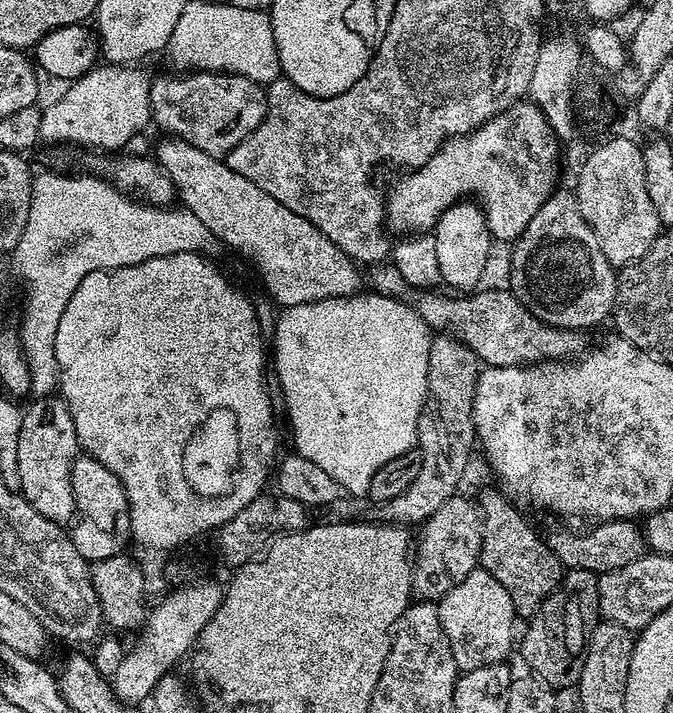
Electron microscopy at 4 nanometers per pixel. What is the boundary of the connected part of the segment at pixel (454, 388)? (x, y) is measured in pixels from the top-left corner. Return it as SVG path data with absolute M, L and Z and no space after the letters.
M447 334L435 335L431 339L430 346L430 358L427 360L428 392L423 409L420 412L420 421L416 431L418 447L423 455L422 470L418 470L418 478L414 478L414 482L405 492L398 494L398 498L379 505L379 519L390 524L401 526L423 525L424 521L428 520L435 510L438 510L459 491L458 486L470 460L472 448L475 449L476 446L476 427L474 427L472 420L472 402L476 393L477 378L482 371L481 361L464 343Z

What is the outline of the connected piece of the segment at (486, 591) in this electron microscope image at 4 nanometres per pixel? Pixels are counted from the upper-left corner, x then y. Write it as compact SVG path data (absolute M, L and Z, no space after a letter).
M483 570L471 572L438 601L440 621L450 638L457 669L461 673L478 667L499 664L513 651L512 635L516 632L516 607L506 594L506 586Z

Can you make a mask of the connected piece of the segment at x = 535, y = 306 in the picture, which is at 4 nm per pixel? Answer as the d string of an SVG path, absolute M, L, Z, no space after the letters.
M553 191L552 197L543 204L530 218L530 226L516 241L512 252L512 284L511 292L518 297L525 306L551 328L567 328L569 330L585 330L595 324L607 321L612 314L612 307L616 301L616 273L617 269L602 254L602 246L590 230L586 218L578 210L578 202L571 191Z

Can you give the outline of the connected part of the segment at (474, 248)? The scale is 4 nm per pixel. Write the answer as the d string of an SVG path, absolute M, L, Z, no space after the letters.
M476 202L452 204L438 218L434 229L437 246L438 268L441 281L452 290L472 290L484 276L488 268L488 259L492 256L494 241L488 223L484 217L484 209Z

